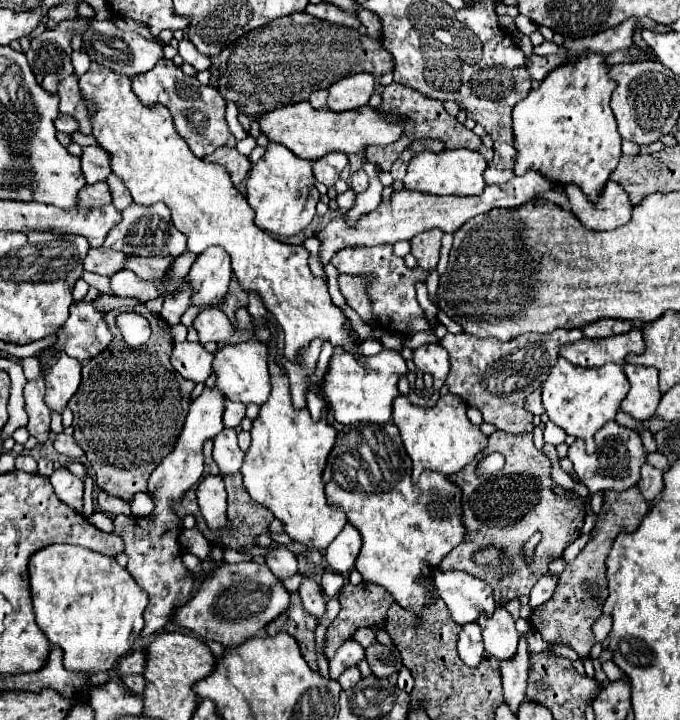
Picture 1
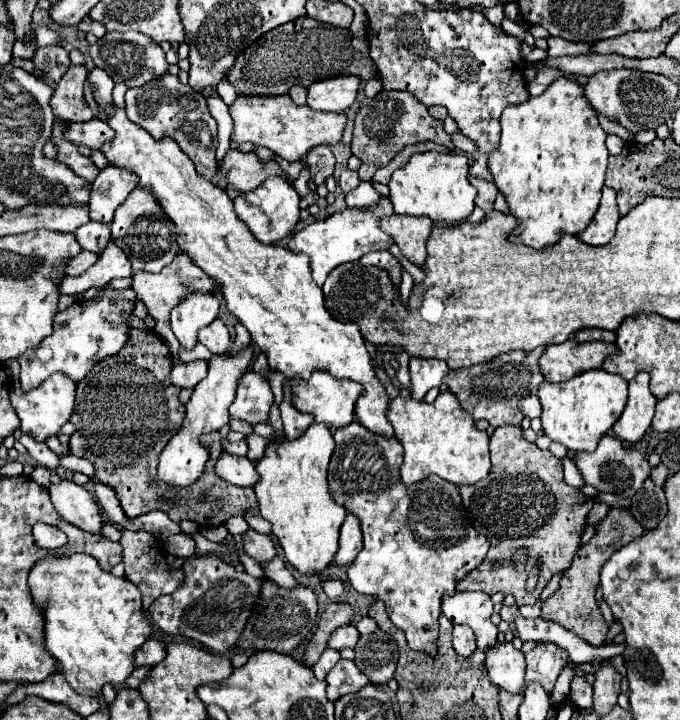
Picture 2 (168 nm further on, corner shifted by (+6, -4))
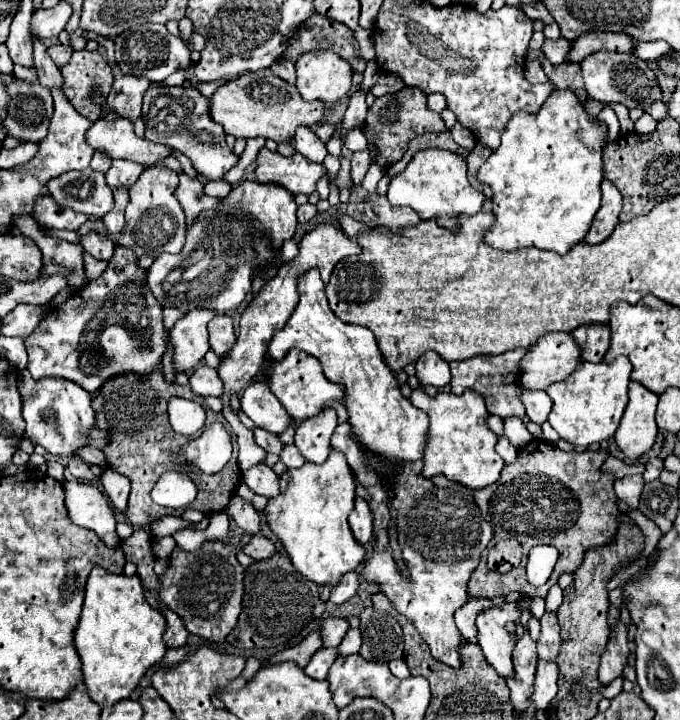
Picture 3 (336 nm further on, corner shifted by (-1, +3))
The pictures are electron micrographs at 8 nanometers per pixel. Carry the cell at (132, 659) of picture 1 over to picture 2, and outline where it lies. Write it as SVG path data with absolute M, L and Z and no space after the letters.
M147 640L137 652L135 652L135 668L139 666L155 666L165 658L165 646L159 640Z

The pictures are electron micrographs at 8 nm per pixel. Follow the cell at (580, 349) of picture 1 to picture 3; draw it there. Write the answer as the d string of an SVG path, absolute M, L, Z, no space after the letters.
M546 333L520 361L520 389L546 389L580 365L580 347L570 333Z

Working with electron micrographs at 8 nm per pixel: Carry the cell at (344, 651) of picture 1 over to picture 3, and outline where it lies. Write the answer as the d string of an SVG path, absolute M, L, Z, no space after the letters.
M322 647L322 649L318 649L314 655L312 655L312 659L310 659L310 663L304 667L304 673L308 675L308 677L312 677L312 679L326 679L326 673L328 673L328 669L330 669L330 665L334 663L334 659L336 659L336 649L326 649L326 647Z

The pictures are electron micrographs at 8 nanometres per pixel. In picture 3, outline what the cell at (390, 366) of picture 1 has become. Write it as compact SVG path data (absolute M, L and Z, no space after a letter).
M290 349L282 361L272 361L262 375L266 377L272 393L280 399L280 403L286 407L292 419L304 421L314 415L324 407L326 401L336 401L344 395L344 387L338 383L332 383L324 377L322 369L318 367L318 361L298 349Z

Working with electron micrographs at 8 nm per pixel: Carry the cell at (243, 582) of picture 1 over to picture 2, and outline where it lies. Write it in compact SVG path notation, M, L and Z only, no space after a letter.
M219 556L189 558L183 568L185 582L181 584L181 588L169 596L157 598L151 604L149 614L153 622L165 634L187 636L217 654L231 650L251 616L255 600L259 598L261 580L249 576L247 572L237 572Z

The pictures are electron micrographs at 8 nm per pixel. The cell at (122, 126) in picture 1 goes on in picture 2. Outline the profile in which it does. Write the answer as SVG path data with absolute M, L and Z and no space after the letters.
M93 68L87 80L93 88L97 106L101 110L115 108L113 114L107 114L107 124L115 130L115 136L101 148L109 166L133 172L139 176L139 188L151 188L161 210L177 228L181 252L185 252L207 276L219 282L229 312L251 332L253 342L267 354L269 366L285 378L301 376L307 380L313 370L327 370L335 378L359 382L365 388L365 394L355 406L357 422L371 432L393 436L393 428L385 418L389 398L371 368L363 336L357 324L331 318L323 304L323 290L311 278L309 256L295 254L283 246L265 246L257 242L235 214L233 202L225 190L211 180L197 176L193 162L181 152L171 136L155 140L149 132L139 128L139 124L133 124L123 108L115 106L111 98L115 84L101 68Z

